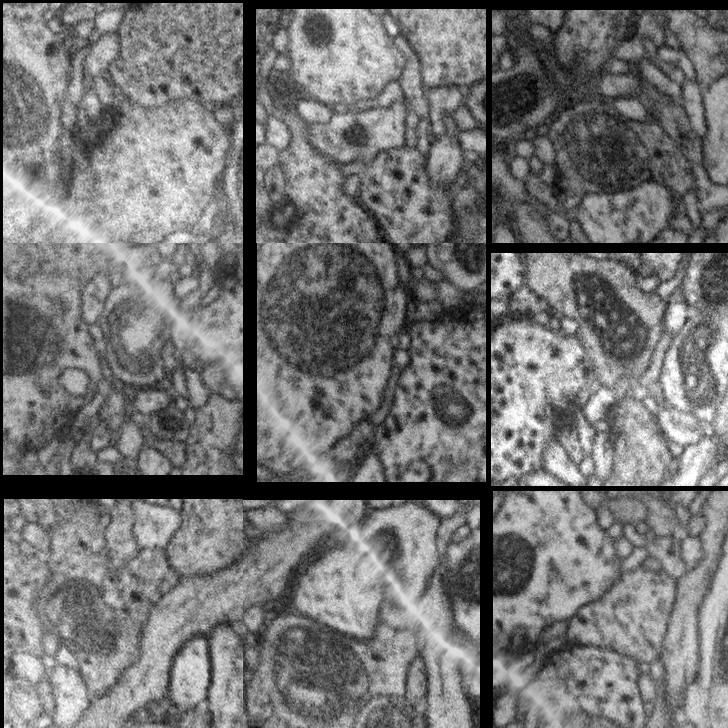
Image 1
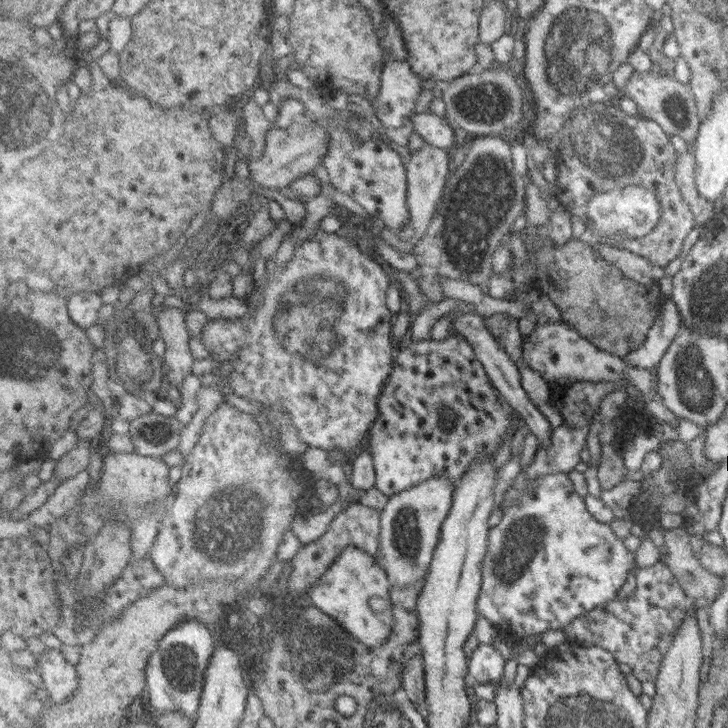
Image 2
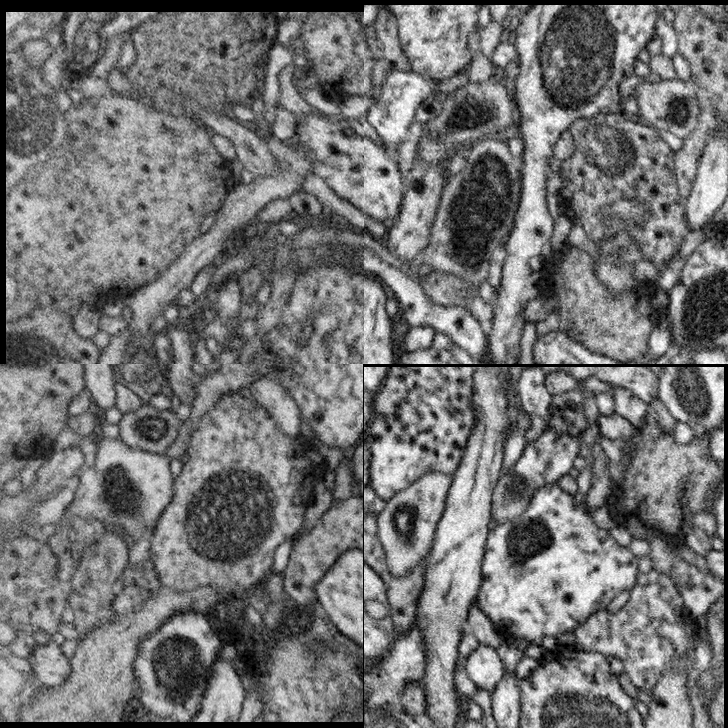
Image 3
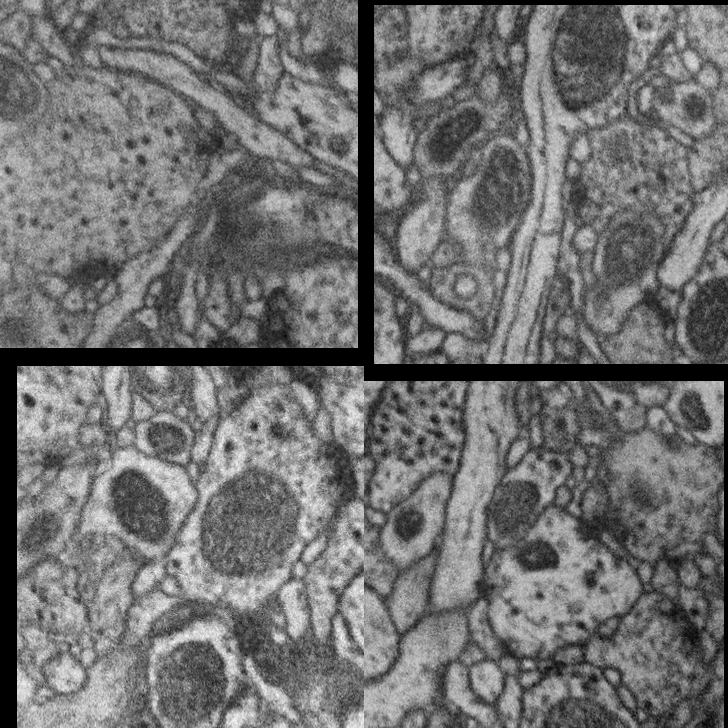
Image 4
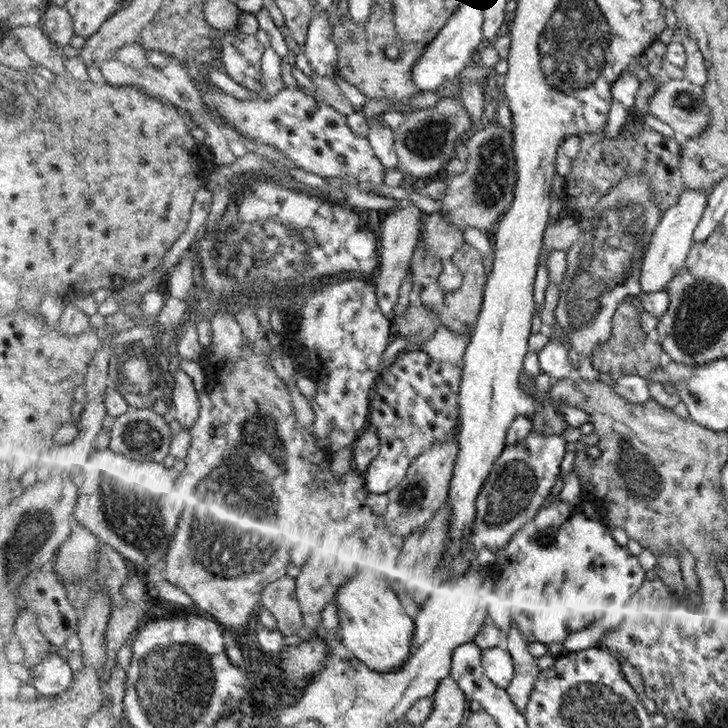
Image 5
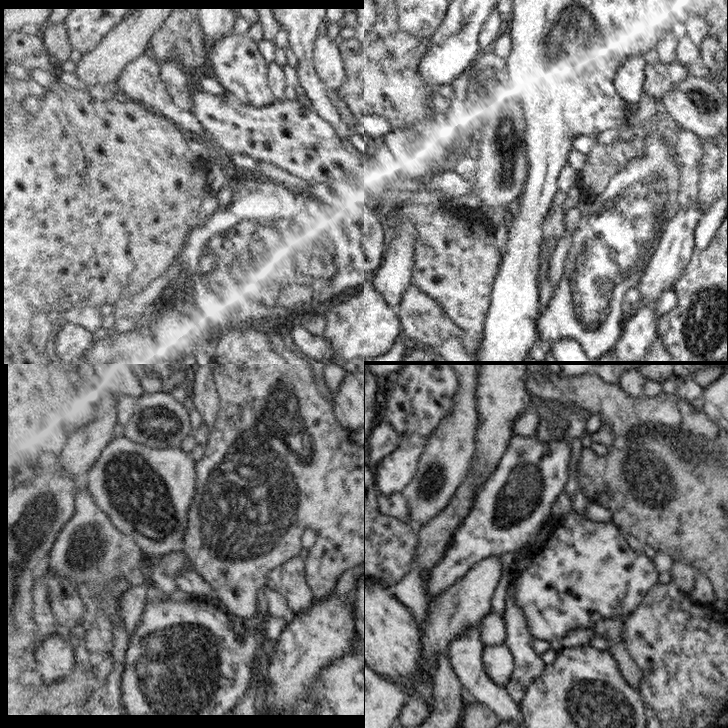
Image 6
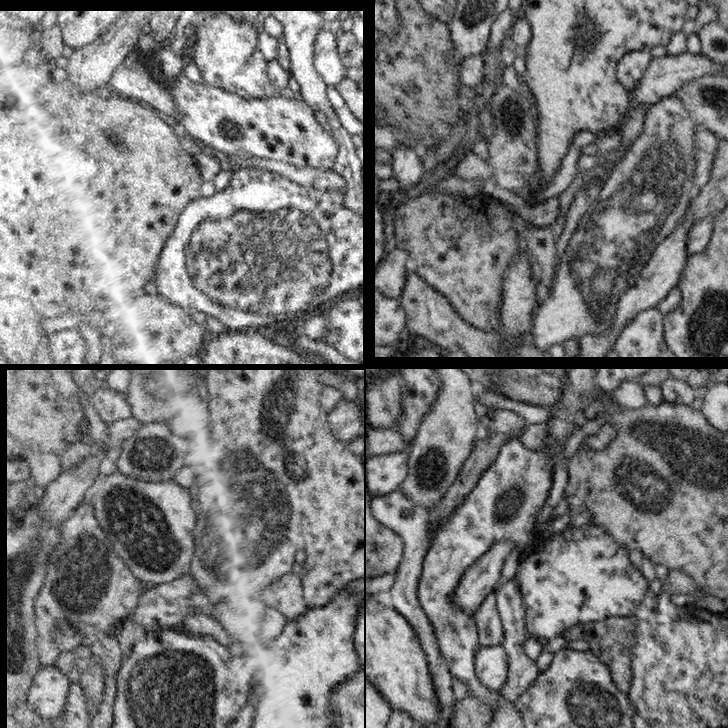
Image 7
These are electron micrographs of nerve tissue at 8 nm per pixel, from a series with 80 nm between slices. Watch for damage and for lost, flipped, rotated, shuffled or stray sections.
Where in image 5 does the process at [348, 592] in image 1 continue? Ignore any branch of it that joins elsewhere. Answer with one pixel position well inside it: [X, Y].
[372, 624]

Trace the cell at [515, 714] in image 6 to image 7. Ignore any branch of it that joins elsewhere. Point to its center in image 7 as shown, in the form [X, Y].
[502, 505]

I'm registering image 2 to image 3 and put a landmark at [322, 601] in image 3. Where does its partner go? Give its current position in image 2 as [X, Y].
[323, 607]

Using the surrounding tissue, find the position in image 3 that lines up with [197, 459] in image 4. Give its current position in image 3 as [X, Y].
[179, 451]

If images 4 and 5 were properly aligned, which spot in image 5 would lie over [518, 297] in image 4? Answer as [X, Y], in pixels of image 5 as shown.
[502, 292]

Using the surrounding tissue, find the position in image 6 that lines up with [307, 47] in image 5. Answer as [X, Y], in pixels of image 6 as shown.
[312, 60]

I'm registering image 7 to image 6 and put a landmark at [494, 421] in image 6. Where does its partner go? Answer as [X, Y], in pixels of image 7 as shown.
[487, 422]

